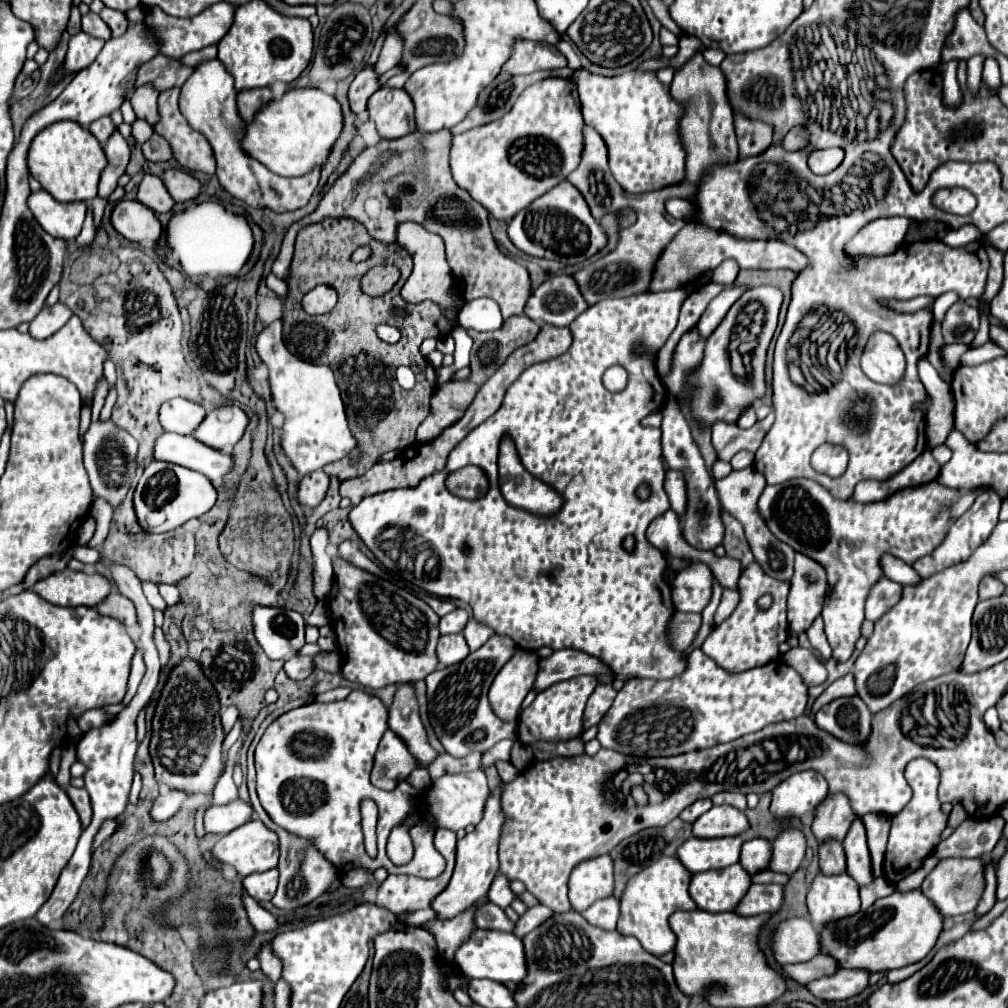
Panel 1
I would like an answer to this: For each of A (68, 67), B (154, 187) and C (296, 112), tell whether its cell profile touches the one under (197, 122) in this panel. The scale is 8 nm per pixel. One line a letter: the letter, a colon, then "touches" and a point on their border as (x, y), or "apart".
A: apart
B: apart
C: touches (267, 166)

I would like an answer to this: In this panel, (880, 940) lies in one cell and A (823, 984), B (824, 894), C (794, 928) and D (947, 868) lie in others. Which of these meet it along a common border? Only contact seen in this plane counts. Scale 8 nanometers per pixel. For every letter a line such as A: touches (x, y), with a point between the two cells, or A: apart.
A: touches (857, 967)
B: touches (838, 919)
C: touches (820, 942)
D: touches (932, 902)

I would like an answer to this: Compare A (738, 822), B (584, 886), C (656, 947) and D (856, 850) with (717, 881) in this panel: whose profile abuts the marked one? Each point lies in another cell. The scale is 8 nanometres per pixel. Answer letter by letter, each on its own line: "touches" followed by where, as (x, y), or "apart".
A: apart
B: apart
C: touches (690, 893)
D: apart

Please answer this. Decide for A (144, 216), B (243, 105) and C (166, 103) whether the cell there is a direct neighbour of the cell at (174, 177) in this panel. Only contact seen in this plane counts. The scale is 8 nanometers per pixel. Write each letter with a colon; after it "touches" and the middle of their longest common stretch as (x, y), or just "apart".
A: apart
B: apart
C: touches (184, 168)

